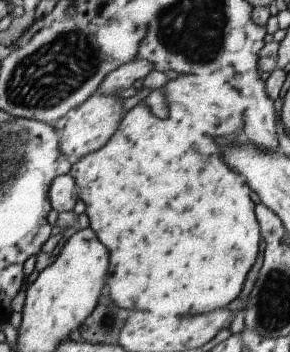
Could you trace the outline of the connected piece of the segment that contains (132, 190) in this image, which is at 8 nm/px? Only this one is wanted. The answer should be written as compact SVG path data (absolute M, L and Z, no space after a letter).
M141 100L134 107L124 113L116 131L111 138L96 151L82 156L75 164L71 164L69 174L79 189L79 198L85 205L84 213L89 219L89 227L96 233L98 241L108 247L110 253L110 265L108 265L108 279L106 287L110 291L110 299L124 309L138 309L138 311L152 311L152 313L170 313L170 315L194 315L216 308L225 308L232 301L240 289L247 271L252 267L256 255L258 255L258 243L260 243L259 225L256 221L253 209L255 204L250 200L245 179L234 170L231 170L221 156L218 146L212 135L202 135L196 129L192 129L188 119L180 121L180 115L176 110L170 109L166 103L169 115L165 119L156 118L150 108Z

